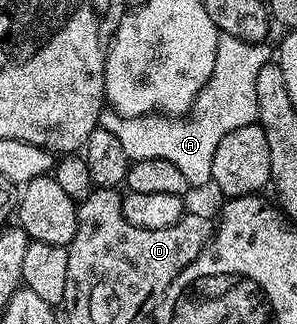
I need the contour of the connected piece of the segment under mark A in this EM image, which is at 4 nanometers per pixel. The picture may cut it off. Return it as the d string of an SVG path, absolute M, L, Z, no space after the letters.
M221 35L217 41L215 69L211 69L207 85L203 85L203 89L195 97L193 107L184 117L154 113L126 119L123 115L113 113L110 114L110 119L108 116L104 120L104 130L119 137L119 145L123 145L123 153L127 153L130 161L162 158L183 173L190 188L196 189L204 183L208 184L219 141L235 129L257 123L255 81L260 69L271 59L265 46L264 42L248 43L239 37Z

